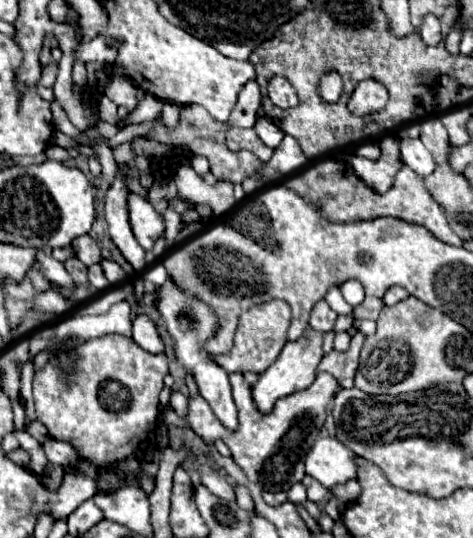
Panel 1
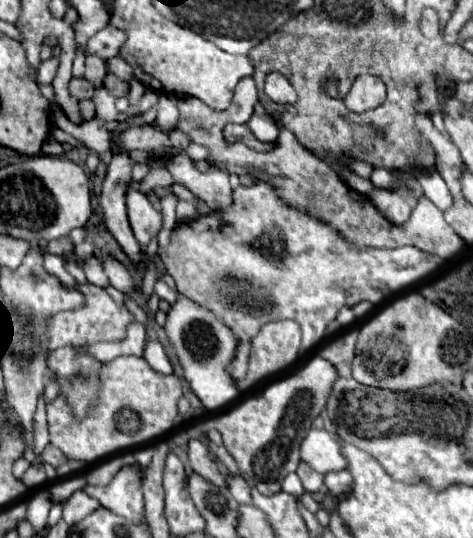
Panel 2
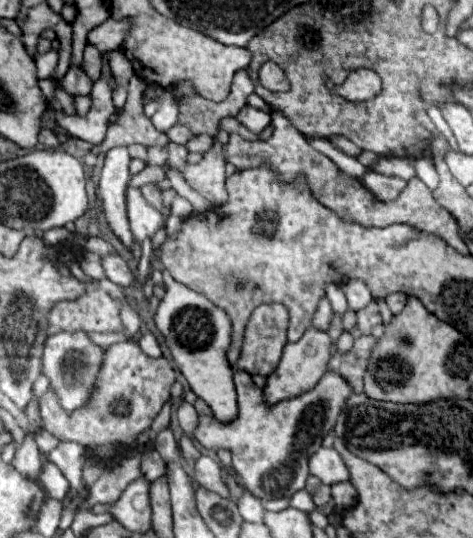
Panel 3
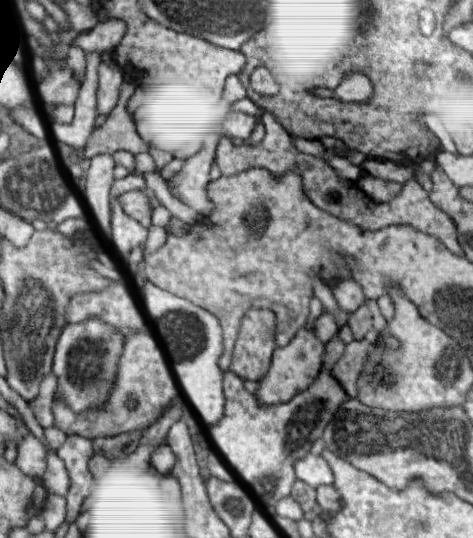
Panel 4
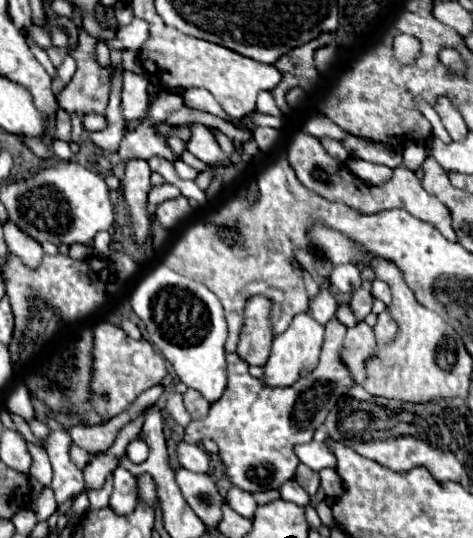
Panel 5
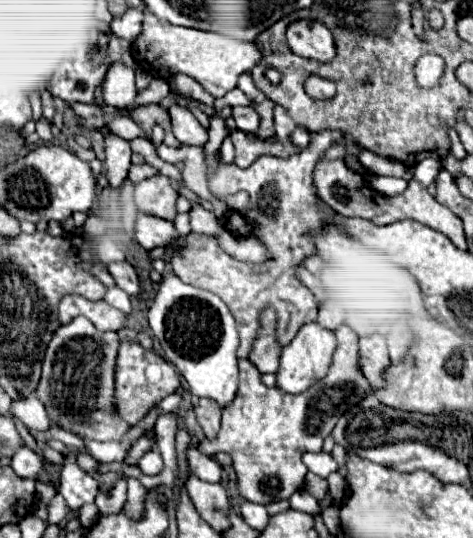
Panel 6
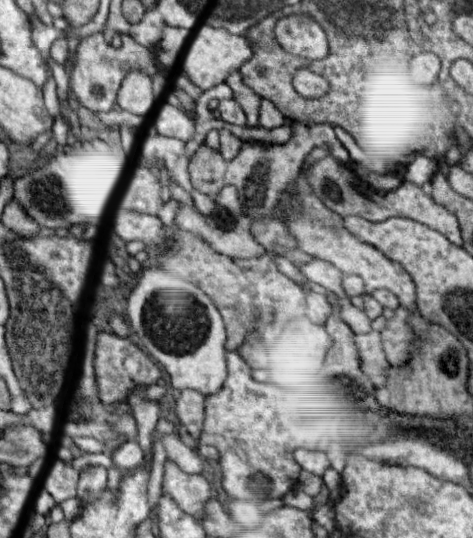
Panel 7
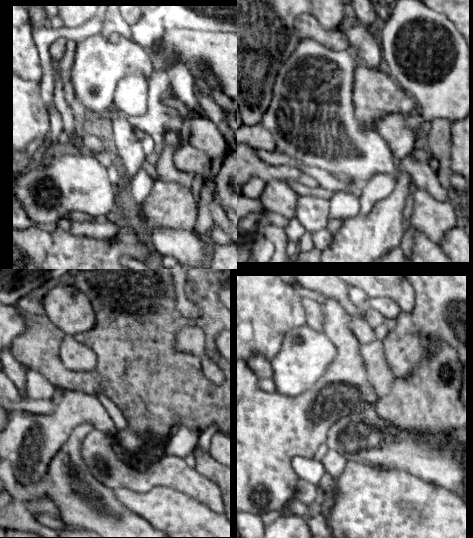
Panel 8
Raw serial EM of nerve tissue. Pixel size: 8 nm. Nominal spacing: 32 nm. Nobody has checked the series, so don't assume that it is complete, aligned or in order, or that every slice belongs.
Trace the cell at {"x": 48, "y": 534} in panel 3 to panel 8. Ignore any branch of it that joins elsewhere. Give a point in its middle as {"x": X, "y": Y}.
{"x": 295, "y": 231}

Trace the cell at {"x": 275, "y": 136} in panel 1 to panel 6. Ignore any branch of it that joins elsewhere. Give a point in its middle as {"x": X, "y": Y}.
{"x": 247, "y": 119}

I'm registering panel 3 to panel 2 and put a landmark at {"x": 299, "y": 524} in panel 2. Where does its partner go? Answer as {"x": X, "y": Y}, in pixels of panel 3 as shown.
{"x": 307, "y": 537}

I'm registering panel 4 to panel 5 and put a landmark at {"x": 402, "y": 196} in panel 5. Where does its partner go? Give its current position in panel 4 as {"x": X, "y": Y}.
{"x": 410, "y": 211}

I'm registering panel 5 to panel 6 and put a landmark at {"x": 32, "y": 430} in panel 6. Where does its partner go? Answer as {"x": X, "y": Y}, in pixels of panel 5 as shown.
{"x": 16, "y": 415}

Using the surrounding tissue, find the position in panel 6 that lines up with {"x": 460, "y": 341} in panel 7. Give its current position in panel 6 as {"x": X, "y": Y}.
{"x": 465, "y": 343}

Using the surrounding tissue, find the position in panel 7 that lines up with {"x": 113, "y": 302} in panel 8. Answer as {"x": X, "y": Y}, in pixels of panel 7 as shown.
{"x": 347, "y": 31}

